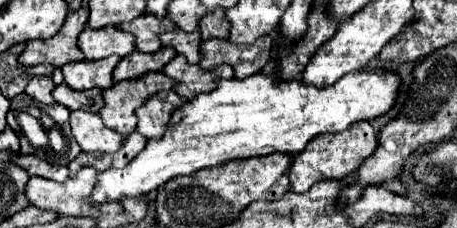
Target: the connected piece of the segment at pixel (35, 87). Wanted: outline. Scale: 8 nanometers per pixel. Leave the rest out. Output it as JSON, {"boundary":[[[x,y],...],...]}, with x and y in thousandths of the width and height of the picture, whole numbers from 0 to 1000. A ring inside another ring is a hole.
{"boundary":[[[72,338],[63,364],[59,364],[59,390],[55,408],[63,425],[72,425],[77,443],[90,443],[98,461],[116,461],[120,434],[112,425],[112,399],[120,390],[112,338]]]}

